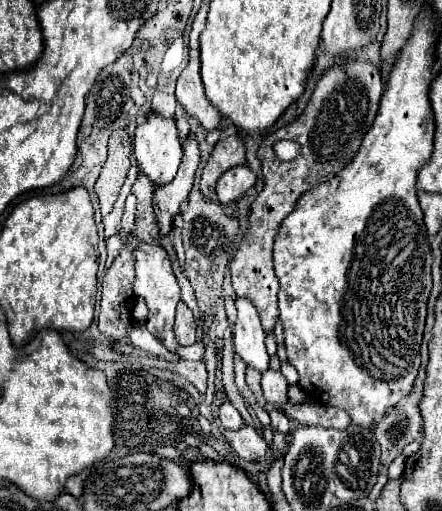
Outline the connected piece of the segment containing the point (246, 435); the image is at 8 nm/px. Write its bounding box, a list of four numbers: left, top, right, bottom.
[221,426,267,460]

